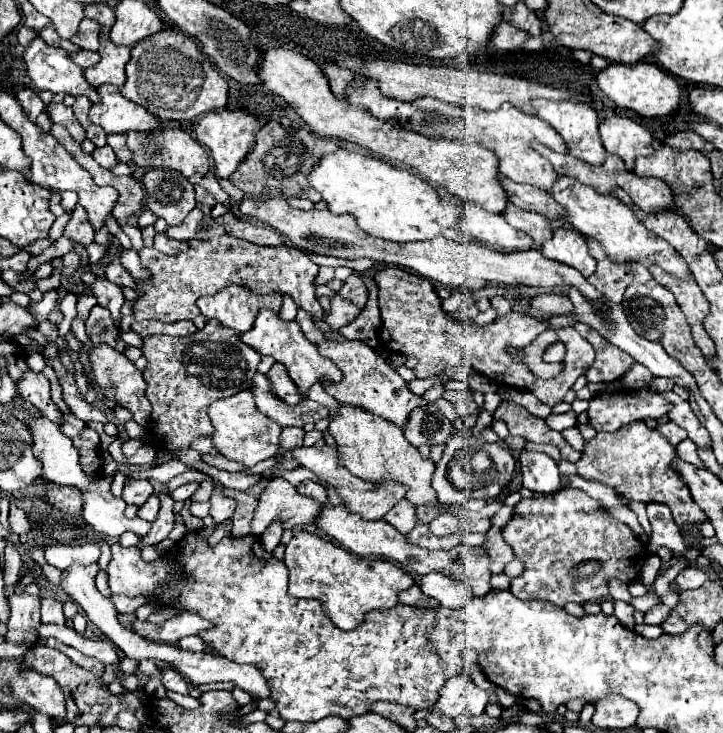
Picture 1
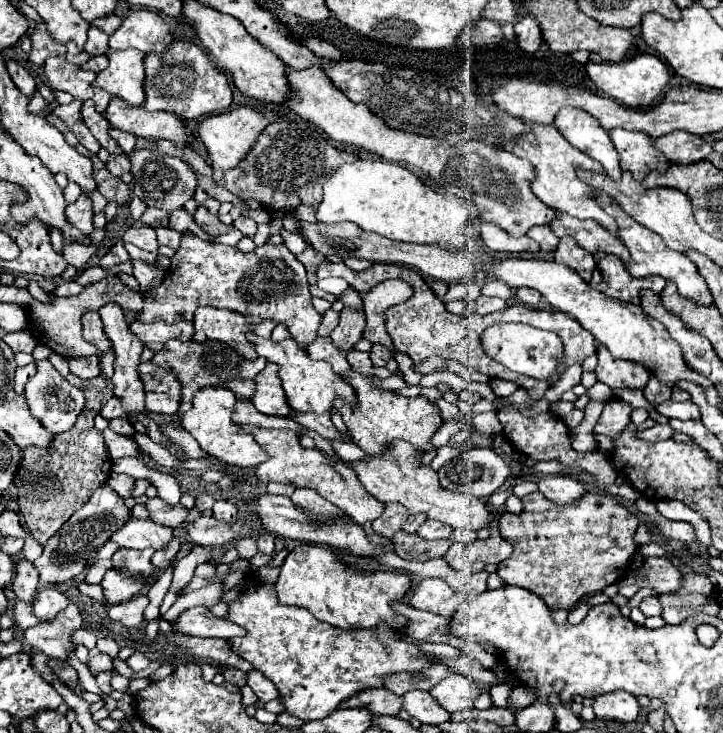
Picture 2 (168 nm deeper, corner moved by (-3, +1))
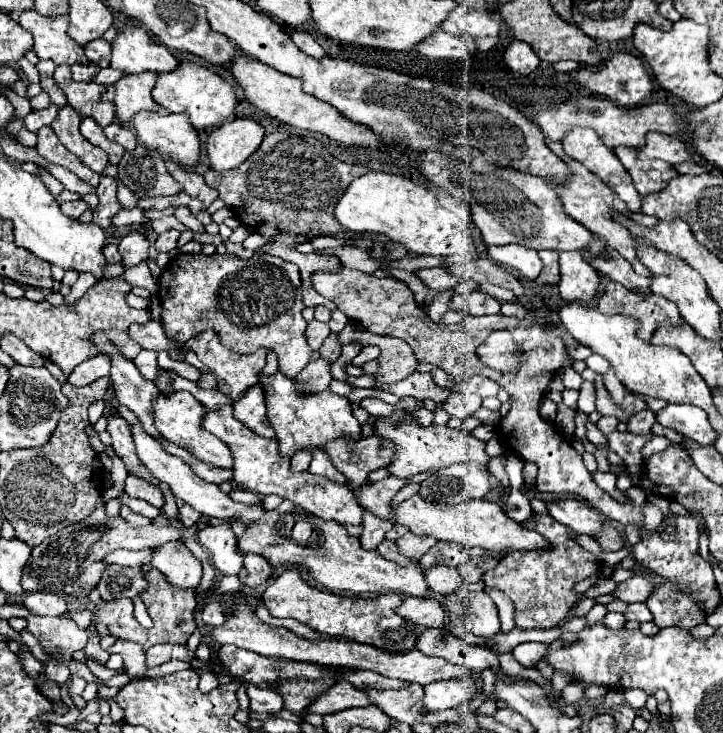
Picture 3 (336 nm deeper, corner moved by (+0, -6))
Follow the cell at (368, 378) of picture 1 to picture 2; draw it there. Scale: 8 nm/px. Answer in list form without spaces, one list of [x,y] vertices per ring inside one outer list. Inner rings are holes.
[[[351,367],[343,379],[349,381],[351,387],[355,387],[355,405],[347,405],[343,399],[335,399],[333,405],[339,409],[345,425],[349,427],[349,437],[367,453],[367,455],[377,455],[381,453],[393,439],[403,439],[409,441],[415,449],[419,451],[429,451],[433,449],[429,445],[431,435],[441,427],[441,417],[439,417],[439,407],[431,405],[425,397],[401,397],[395,391],[381,389],[375,385],[377,377],[363,375]]]

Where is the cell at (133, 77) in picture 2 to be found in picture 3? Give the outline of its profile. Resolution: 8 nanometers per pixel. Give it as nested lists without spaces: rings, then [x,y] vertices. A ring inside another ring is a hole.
[[[152,72],[128,74],[116,82],[114,104],[116,104],[116,116],[122,124],[128,124],[132,120],[132,116],[140,110],[168,114],[166,108],[160,108],[152,100],[154,86],[156,86],[156,74],[152,74]]]

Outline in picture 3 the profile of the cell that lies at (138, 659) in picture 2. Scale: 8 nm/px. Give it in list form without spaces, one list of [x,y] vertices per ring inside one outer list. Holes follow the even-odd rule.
[[[86,656],[86,666],[89,667],[90,671],[94,676],[101,678],[103,680],[112,678],[112,676],[116,676],[116,674],[122,674],[120,670],[108,670],[108,668],[103,667],[96,660],[92,660],[90,656]]]

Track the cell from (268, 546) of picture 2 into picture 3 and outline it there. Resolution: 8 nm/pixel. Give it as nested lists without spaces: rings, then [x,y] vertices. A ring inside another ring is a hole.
[[[246,554],[244,556],[244,568],[248,570],[246,586],[250,586],[250,588],[264,584],[272,576],[270,564],[262,556],[258,556],[258,554]]]

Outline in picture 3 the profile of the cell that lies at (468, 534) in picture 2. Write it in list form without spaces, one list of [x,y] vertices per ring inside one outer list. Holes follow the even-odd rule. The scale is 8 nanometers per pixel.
[[[438,542],[430,552],[426,552],[418,562],[424,568],[432,568],[438,564],[444,566],[462,566],[464,562],[468,562],[468,550],[462,548],[460,544],[452,544],[452,542]]]

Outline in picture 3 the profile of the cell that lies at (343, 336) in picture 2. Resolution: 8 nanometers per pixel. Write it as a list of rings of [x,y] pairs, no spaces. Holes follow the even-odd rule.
[[[322,358],[316,362],[310,362],[300,376],[296,376],[296,384],[300,384],[300,392],[322,392],[328,390],[332,376],[330,376],[330,364]]]

